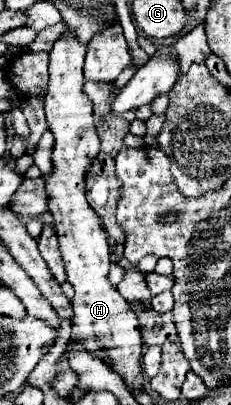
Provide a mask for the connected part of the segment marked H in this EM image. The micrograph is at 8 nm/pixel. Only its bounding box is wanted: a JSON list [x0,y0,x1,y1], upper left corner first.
[44,27,142,389]

